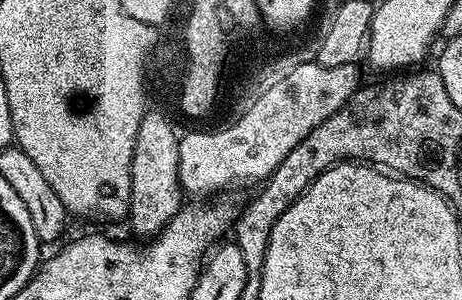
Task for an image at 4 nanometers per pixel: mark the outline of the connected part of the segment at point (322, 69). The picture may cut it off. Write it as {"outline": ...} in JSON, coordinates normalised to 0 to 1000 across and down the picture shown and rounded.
{"outline":[[[686,203],[649,213],[630,253],[591,283],[571,323],[537,360],[537,377],[513,380],[498,420],[481,433],[394,443],[387,507],[394,637],[403,650],[470,653],[476,633],[496,633],[519,607],[567,610],[604,547],[613,547],[613,520],[621,520],[673,427],[690,427],[708,387],[734,373],[747,337],[777,297],[786,263],[773,227],[760,207],[732,220],[693,220]]]}

